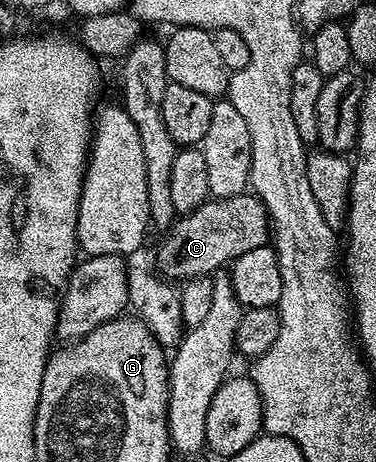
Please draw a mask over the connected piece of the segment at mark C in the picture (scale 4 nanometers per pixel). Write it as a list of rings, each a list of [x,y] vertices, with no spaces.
[[[244,194],[220,200],[209,198],[201,206],[197,206],[197,210],[187,216],[179,216],[166,229],[164,236],[167,237],[160,242],[159,253],[155,256],[159,263],[158,271],[168,281],[182,282],[192,280],[194,276],[211,276],[222,269],[219,268],[222,264],[230,265],[241,254],[268,247],[273,229],[267,208],[258,196]]]

